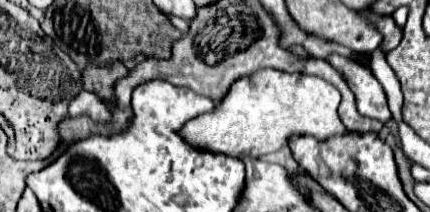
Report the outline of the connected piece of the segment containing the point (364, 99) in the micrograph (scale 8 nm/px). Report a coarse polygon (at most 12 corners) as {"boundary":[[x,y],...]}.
{"boundary":[[337,53],[325,61],[357,97],[361,115],[391,117],[385,91],[369,69]]}

